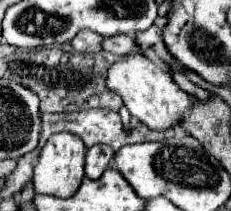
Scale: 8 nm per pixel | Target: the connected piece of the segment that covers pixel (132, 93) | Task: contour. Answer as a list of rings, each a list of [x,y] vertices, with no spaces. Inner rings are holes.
[[[131,53],[115,65],[111,65],[107,75],[107,87],[117,91],[131,115],[153,131],[167,131],[179,125],[183,121],[183,115],[191,111],[189,95],[173,81],[169,71],[153,59],[143,57],[141,53]]]

